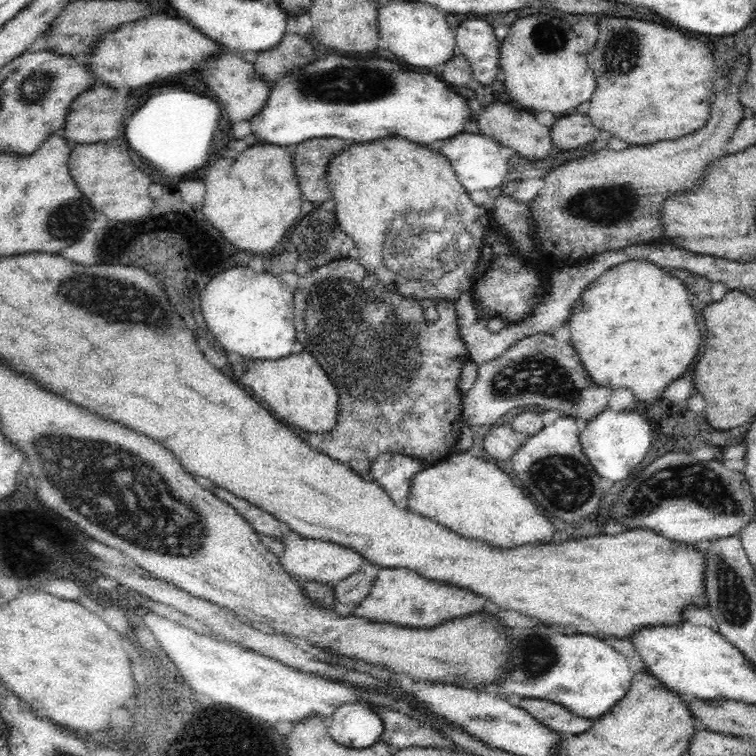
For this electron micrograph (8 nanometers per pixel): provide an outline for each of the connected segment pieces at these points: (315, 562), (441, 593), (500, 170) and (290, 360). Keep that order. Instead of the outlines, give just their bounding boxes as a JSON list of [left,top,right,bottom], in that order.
[[279,530,365,586],[351,567,486,630],[441,133,508,194],[232,352,339,433]]

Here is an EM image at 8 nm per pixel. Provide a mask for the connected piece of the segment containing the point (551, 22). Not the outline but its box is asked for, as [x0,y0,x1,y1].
[499,14,596,117]

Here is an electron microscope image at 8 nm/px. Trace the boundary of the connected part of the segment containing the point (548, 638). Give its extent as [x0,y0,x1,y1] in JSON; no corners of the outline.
[496,622,635,735]

